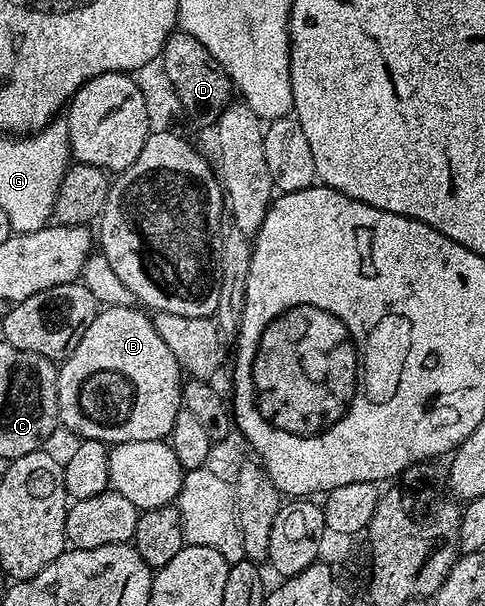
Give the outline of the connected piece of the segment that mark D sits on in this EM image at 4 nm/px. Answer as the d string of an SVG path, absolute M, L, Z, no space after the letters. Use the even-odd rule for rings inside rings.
M176 29L168 35L164 43L160 62L170 83L173 84L183 114L186 113L200 123L210 125L217 122L221 113L232 101L234 85L210 51L196 37Z

